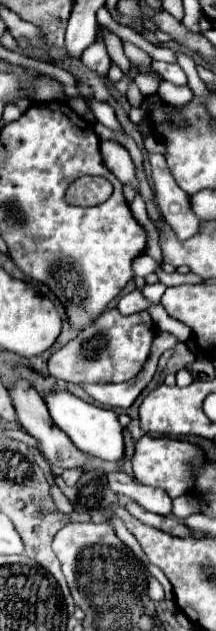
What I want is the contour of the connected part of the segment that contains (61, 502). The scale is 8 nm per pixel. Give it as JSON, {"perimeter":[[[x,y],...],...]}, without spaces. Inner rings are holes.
{"perimeter":[[[56,483],[50,487],[50,491],[52,491],[52,495],[54,495],[54,503],[56,503],[56,507],[58,507],[60,511],[64,511],[64,513],[70,513],[70,511],[72,511],[72,505],[70,505],[68,499],[60,493],[60,489],[58,489]]]}

